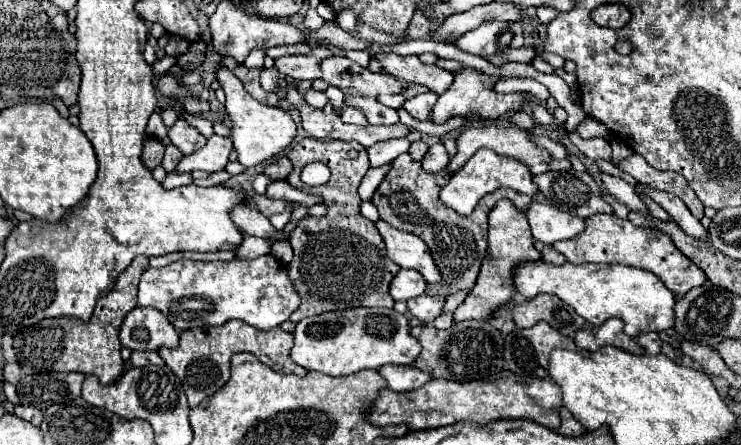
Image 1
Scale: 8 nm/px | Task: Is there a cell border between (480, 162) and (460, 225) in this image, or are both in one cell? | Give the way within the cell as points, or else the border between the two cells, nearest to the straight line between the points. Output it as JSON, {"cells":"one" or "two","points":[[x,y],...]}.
{"cells":"two","points":[[440,199],[448,208],[455,210],[462,216],[468,216],[468,214],[475,210],[478,202],[485,195],[501,188]]}

